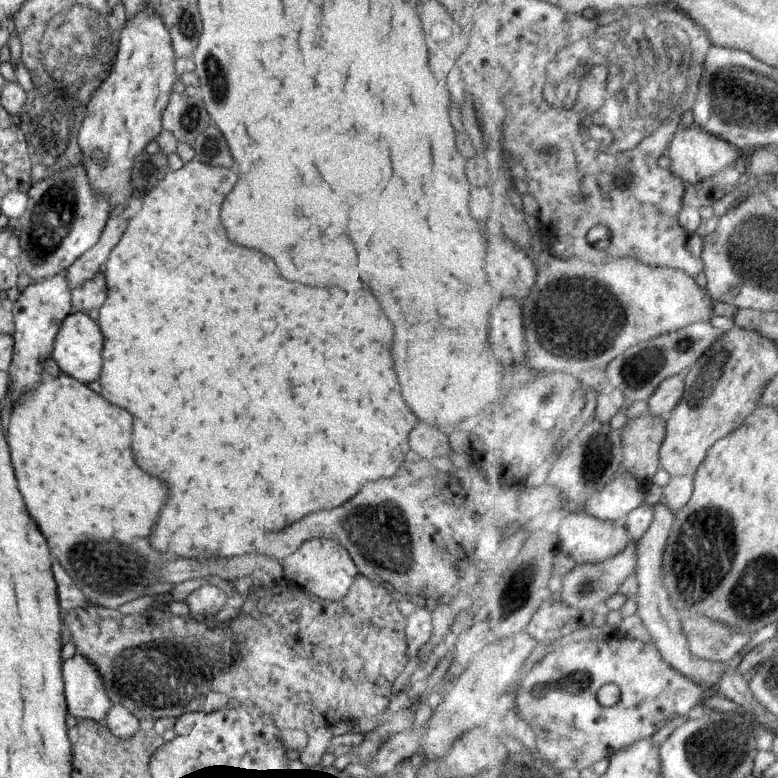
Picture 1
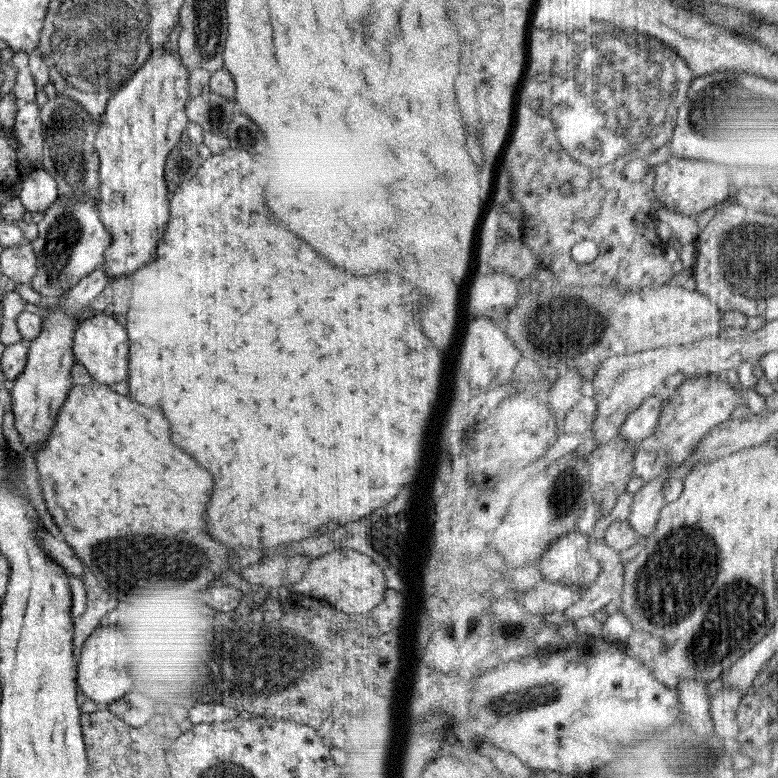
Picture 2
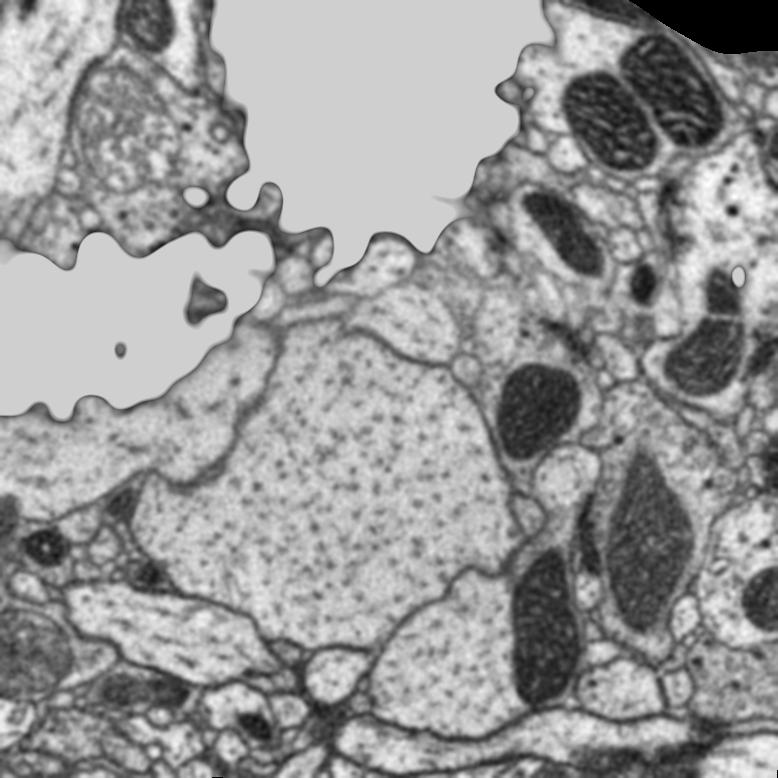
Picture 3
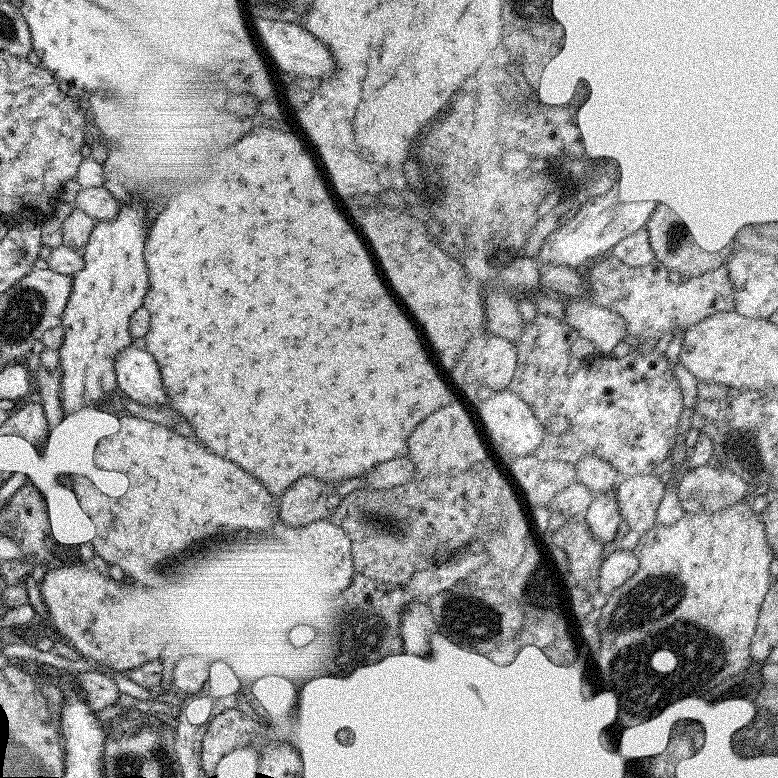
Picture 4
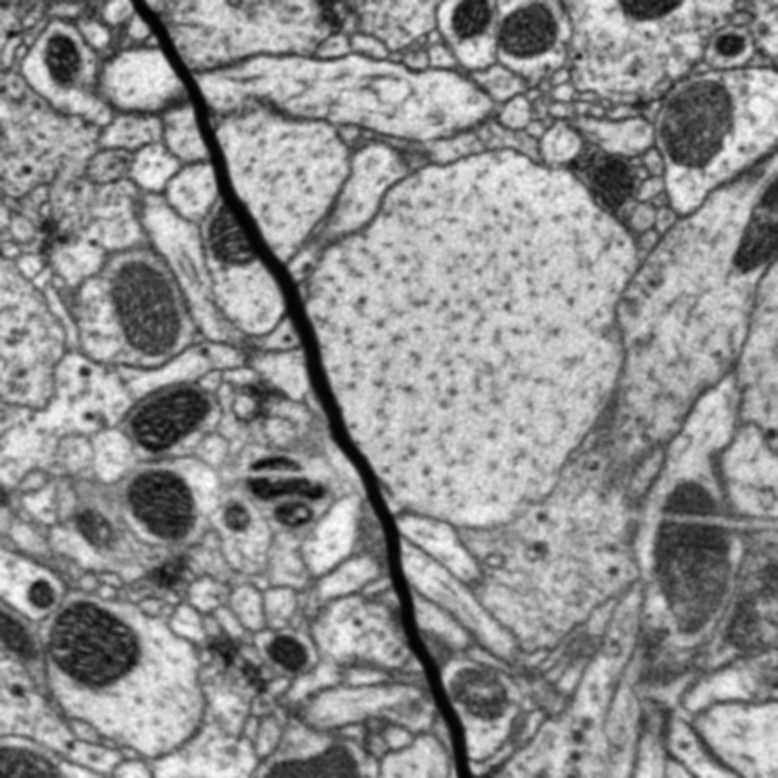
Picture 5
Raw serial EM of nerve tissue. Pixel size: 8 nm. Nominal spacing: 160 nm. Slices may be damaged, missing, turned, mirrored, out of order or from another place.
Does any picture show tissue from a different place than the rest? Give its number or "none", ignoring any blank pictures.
none

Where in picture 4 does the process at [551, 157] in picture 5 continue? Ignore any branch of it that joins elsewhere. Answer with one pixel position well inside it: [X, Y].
[96, 203]

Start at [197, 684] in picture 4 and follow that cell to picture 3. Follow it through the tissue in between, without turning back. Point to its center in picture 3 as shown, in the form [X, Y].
[684, 617]

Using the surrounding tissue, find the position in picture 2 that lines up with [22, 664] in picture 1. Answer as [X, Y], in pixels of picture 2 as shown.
[33, 655]

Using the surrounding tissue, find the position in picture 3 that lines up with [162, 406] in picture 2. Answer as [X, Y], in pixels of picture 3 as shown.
[383, 631]

